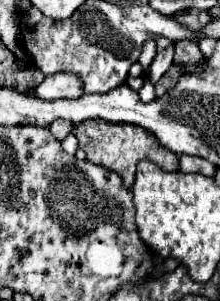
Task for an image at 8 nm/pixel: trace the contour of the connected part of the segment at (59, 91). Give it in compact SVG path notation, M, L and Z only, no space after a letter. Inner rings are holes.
M56 73L48 75L34 91L40 99L78 99L84 95L80 89L80 77L72 77L72 73Z

